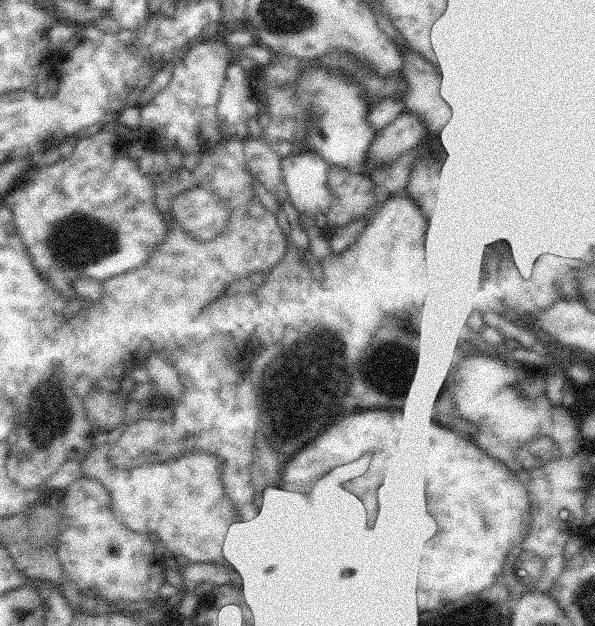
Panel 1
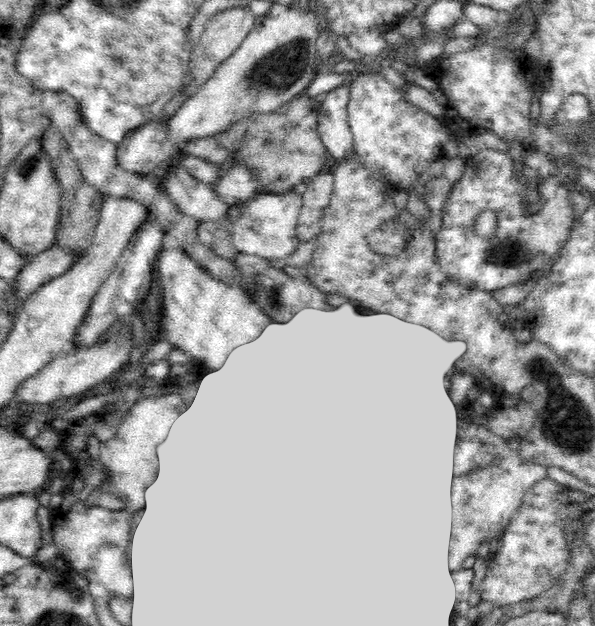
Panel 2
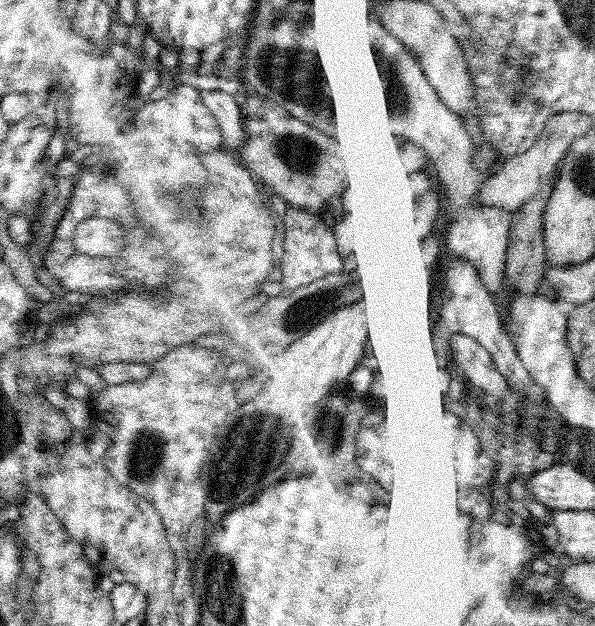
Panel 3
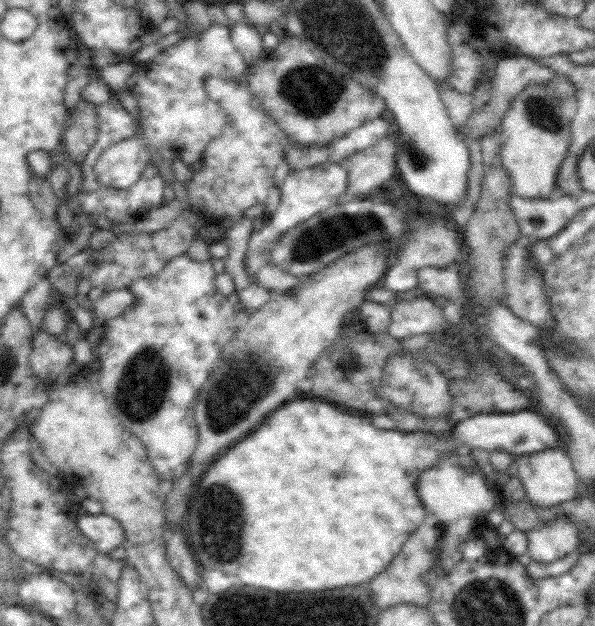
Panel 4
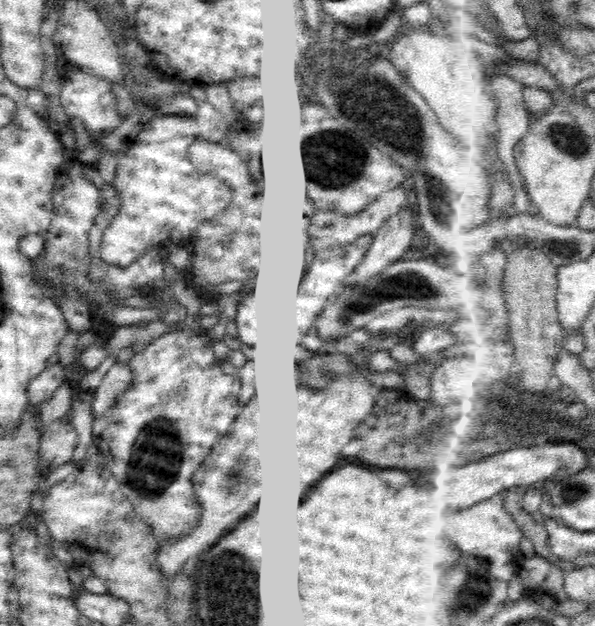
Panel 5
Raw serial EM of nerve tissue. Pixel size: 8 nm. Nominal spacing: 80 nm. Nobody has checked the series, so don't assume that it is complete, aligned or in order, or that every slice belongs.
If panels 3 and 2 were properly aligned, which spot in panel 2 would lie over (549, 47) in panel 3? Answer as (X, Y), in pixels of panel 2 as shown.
(95, 34)

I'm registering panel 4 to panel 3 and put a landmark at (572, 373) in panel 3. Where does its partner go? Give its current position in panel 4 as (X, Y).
(556, 306)

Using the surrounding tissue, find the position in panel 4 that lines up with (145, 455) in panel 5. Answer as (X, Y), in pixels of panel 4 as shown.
(136, 378)

